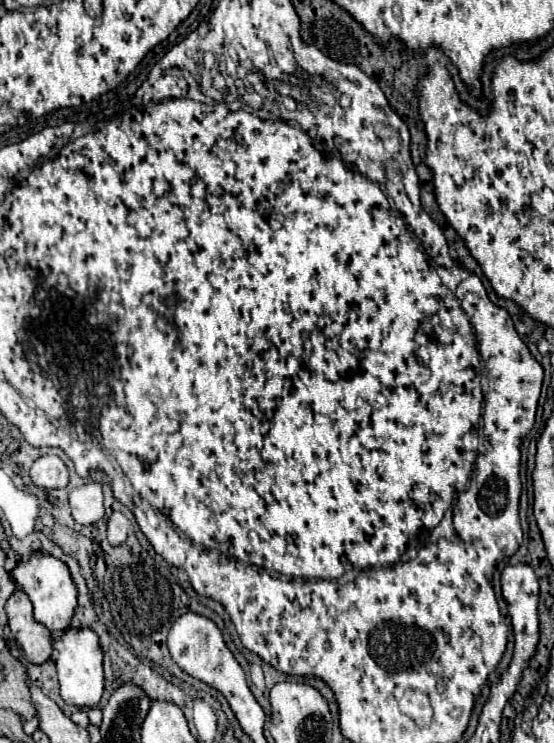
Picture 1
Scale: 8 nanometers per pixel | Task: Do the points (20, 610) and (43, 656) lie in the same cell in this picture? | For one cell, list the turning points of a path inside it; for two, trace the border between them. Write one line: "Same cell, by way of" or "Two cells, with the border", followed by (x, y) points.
Same cell, by way of (26, 635)

